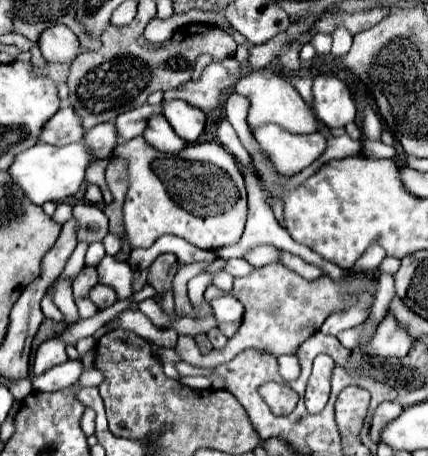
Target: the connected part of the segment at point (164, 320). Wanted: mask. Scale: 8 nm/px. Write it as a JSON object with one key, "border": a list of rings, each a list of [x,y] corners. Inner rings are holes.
{"border":[[[148,298],[140,303],[138,303],[139,310],[144,313],[154,325],[160,328],[168,327],[170,324],[170,319],[168,315],[162,311],[162,308],[153,298]]]}

